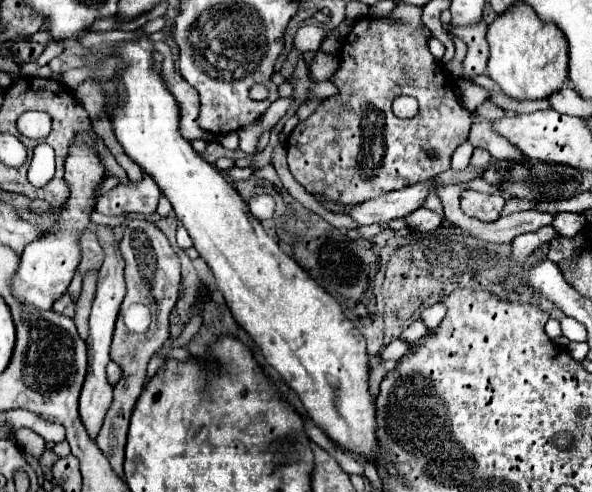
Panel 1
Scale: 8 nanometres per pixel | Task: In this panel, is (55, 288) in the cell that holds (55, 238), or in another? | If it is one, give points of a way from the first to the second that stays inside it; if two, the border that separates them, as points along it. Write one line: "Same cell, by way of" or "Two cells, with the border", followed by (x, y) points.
Same cell, by way of (42, 267)

